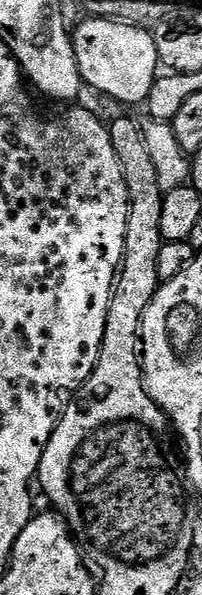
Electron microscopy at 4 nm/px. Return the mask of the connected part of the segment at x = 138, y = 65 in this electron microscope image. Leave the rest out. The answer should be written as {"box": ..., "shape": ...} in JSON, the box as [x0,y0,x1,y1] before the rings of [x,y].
{"box":[71,16,162,104],"shape":[[[97,16],[87,19],[81,19],[71,33],[81,81],[120,104],[140,104],[143,100],[145,103],[162,68],[151,31]]]}

